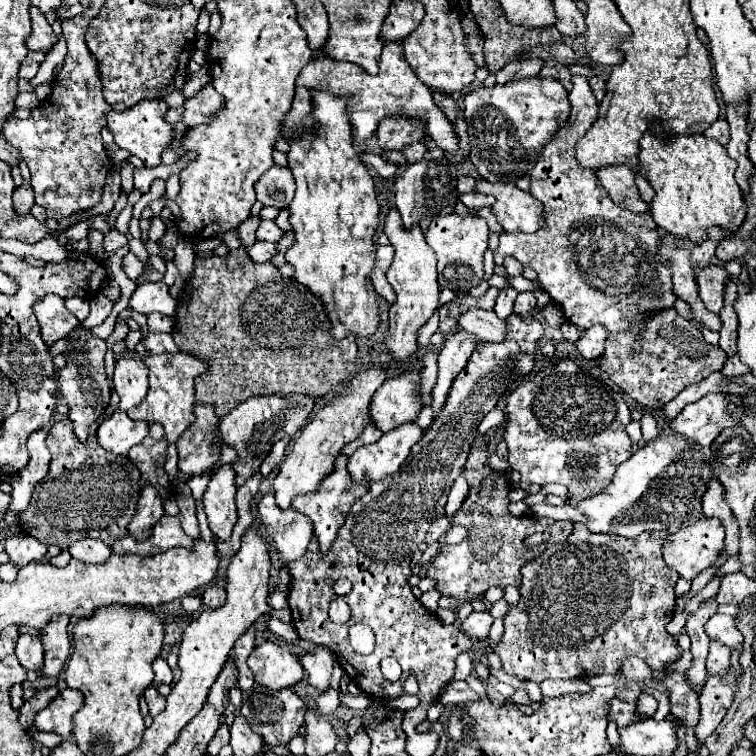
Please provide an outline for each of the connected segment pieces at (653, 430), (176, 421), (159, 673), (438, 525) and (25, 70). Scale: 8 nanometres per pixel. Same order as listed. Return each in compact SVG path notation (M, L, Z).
M644 414L642 420L640 420L640 424L642 424L642 440L644 442L650 442L652 438L658 436L658 424L656 424L656 420L654 420L652 414Z
M164 352L158 356L144 358L146 366L150 368L150 390L142 404L134 406L128 416L132 420L148 420L148 422L160 422L164 426L164 434L168 442L176 442L180 434L194 422L194 380L204 372L206 362L198 360L196 356L190 356L188 352Z
M158 656L156 660L154 660L154 686L160 686L160 684L170 684L172 686L172 670L170 670L170 666L168 666L168 662L162 658L162 656Z
M440 518L440 520L436 520L432 526L430 526L430 530L428 530L428 534L426 534L426 544L432 544L432 542L438 542L446 532L448 532L448 528L450 528L450 518Z
M24 58L22 66L20 66L20 78L24 78L24 80L34 78L36 72L38 72L38 68L40 68L38 62L34 62L34 60L30 60L30 58Z

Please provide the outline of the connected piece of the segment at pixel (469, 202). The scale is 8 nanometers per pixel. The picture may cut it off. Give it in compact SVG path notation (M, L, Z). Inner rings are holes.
M472 190L472 192L460 194L460 202L466 204L468 208L482 208L482 206L492 206L494 204L494 196L488 196L488 194Z

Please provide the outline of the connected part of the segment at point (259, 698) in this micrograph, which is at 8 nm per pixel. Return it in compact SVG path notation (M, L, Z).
M254 684L250 690L242 692L240 714L246 718L246 722L250 724L250 728L264 738L266 744L286 746L298 734L298 728L304 722L306 704L294 692L294 688L282 688L278 692L272 692L270 688L262 688L260 684Z

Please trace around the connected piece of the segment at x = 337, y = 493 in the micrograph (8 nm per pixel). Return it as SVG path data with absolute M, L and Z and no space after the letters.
M338 456L336 458L336 468L334 472L320 484L320 488L314 494L306 494L306 496L296 496L292 500L292 508L304 516L308 516L312 520L312 528L314 528L314 536L318 538L320 544L320 552L326 554L332 546L332 542L338 536L338 530L344 524L346 514L350 512L350 506L362 498L366 494L366 486L354 486L354 482L350 480L350 474L346 470L346 456Z

